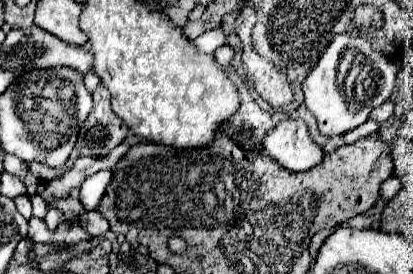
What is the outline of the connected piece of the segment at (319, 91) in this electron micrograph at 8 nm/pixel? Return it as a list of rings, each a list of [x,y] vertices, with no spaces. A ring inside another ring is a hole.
[[[340,34],[332,40],[328,50],[304,80],[304,106],[316,118],[322,136],[342,136],[364,124],[370,112],[390,98],[394,92],[396,72],[396,64],[376,52],[366,38]]]

